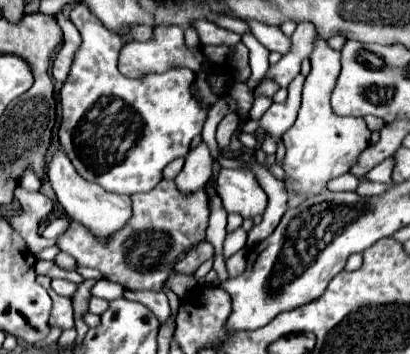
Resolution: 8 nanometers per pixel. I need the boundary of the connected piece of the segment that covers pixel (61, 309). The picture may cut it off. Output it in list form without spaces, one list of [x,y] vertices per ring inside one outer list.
[[[50,290],[50,296],[54,300],[52,316],[50,316],[50,326],[58,326],[62,330],[74,328],[74,308],[72,308],[72,298],[58,296],[54,290]]]

